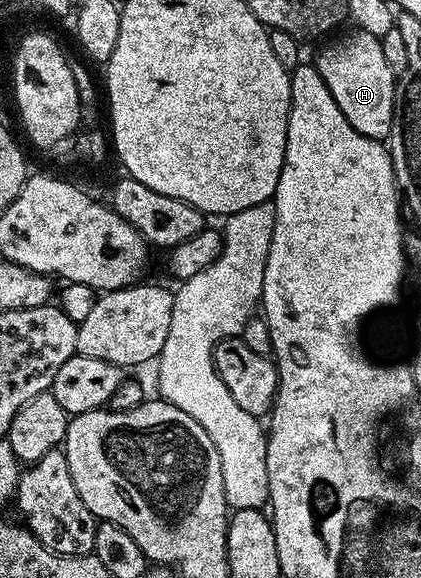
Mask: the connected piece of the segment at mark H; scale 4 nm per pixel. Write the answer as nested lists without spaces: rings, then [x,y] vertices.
[[[361,29],[355,31],[322,48],[314,66],[349,124],[365,136],[385,140],[394,120],[394,95],[398,90],[396,76],[386,63],[380,37]]]

